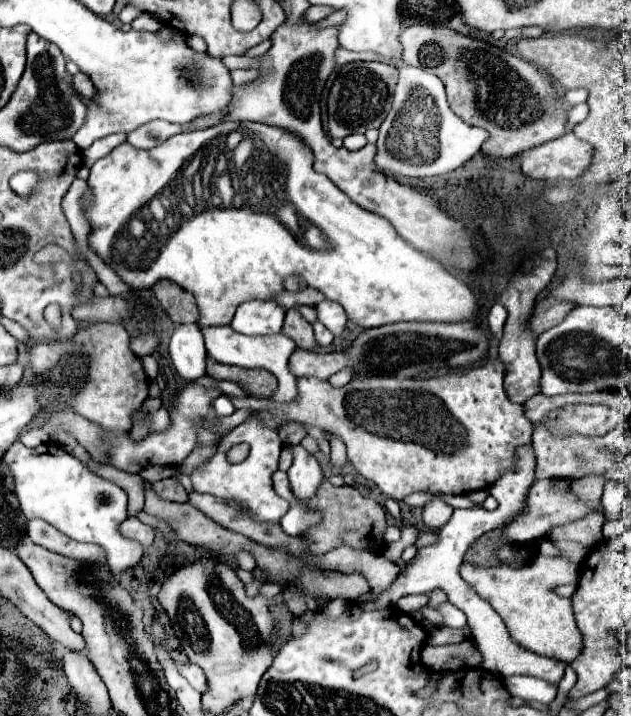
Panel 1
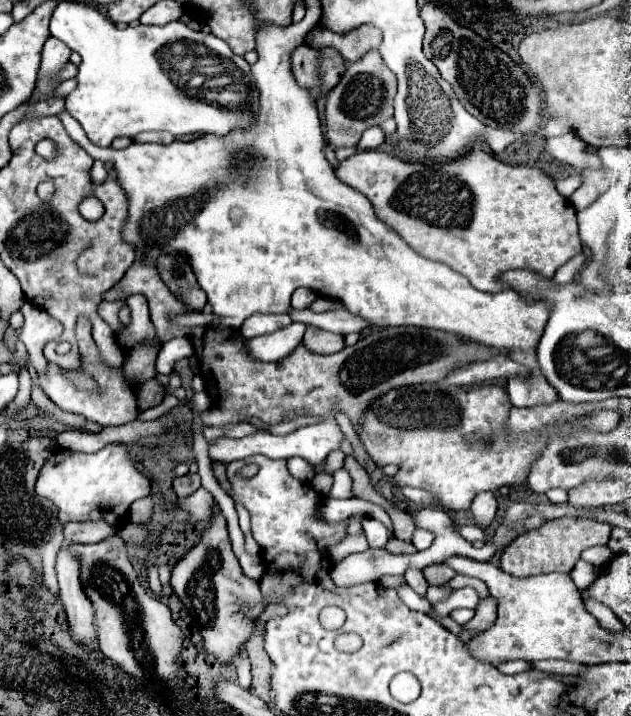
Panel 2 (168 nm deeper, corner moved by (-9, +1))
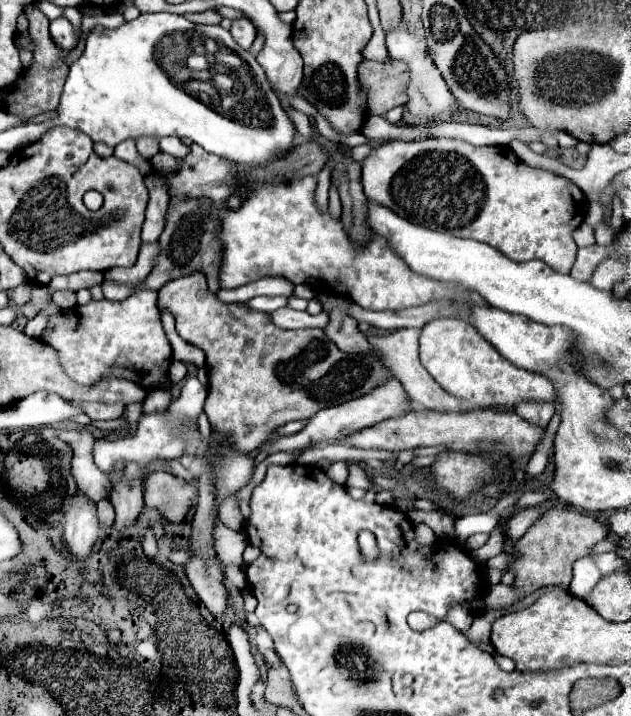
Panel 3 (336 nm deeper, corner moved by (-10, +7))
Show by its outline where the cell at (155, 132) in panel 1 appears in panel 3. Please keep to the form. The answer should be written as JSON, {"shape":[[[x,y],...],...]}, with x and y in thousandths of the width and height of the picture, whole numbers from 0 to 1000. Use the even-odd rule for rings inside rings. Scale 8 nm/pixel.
{"shape":[[[274,190],[255,193],[252,207],[255,207],[255,212],[265,212],[265,215],[271,215],[277,221],[290,221],[296,212],[303,212],[296,201],[290,201],[284,193],[274,193]]]}

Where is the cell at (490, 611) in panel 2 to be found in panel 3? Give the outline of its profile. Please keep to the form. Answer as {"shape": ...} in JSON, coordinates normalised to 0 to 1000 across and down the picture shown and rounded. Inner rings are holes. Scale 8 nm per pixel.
{"shape":[[[873,709],[870,715],[864,715],[861,723],[854,723],[854,729],[848,729],[848,735],[842,735],[842,740],[823,757],[816,757],[816,788],[810,791],[810,796],[816,796],[819,802],[816,818],[826,821],[832,832],[870,816],[902,818],[908,807],[905,802],[908,785],[914,779],[937,777],[940,763],[962,749],[962,737],[956,732],[933,729],[946,726],[895,709]]]}

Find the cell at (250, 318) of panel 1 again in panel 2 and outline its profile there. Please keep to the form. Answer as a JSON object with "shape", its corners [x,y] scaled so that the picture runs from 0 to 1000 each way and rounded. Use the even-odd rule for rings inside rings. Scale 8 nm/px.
{"shape":[[[406,436],[403,441],[390,444],[380,464],[384,469],[412,469],[412,466],[428,466],[444,458],[450,458],[463,451],[456,439],[412,439]]]}

